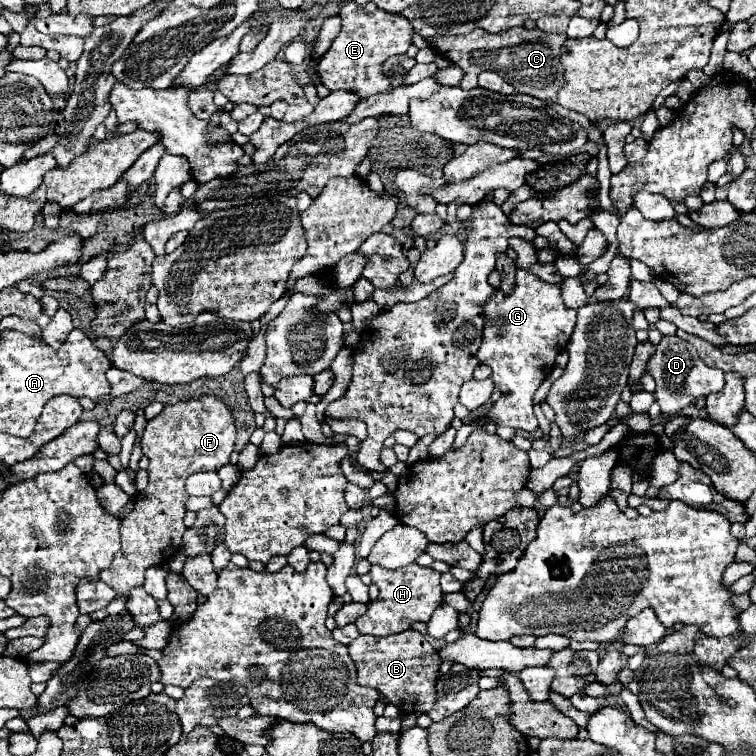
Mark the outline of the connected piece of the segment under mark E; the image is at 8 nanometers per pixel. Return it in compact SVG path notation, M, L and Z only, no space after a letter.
M347 2L341 8L341 32L333 40L329 52L319 60L319 78L329 90L349 90L359 94L359 98L369 98L391 90L391 82L383 74L383 62L393 54L405 54L411 46L413 28L407 18L399 14L389 14L377 8L373 2L359 8L355 2Z

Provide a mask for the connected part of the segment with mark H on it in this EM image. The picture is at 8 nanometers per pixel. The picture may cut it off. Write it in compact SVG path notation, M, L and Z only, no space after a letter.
M409 564L397 570L387 570L381 566L371 566L373 584L379 586L379 598L367 604L367 612L355 620L355 626L361 634L371 636L389 636L403 630L409 630L413 622L427 622L433 610L443 602L443 592L439 586L439 572L431 568L423 568L417 564Z

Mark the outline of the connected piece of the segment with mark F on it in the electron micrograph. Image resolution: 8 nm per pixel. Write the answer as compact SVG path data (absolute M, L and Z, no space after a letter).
M201 396L193 398L187 402L177 402L171 406L165 406L165 410L147 422L147 428L143 432L143 454L149 458L147 474L149 474L149 484L143 492L135 496L135 510L121 522L121 550L113 558L111 566L101 572L101 580L109 584L115 592L127 596L131 588L143 584L143 574L151 566L159 566L167 562L173 554L179 552L181 548L181 536L187 530L183 524L185 516L185 500L187 500L187 490L185 490L185 480L187 476L195 472L205 472L205 470L219 470L229 462L229 456L235 446L235 420L229 410L229 406L217 398L217 396Z

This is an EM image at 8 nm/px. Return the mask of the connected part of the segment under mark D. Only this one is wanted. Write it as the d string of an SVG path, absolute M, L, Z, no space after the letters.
M663 336L661 344L657 346L655 354L649 360L649 370L657 382L654 398L660 406L663 416L667 416L667 418L675 416L679 412L679 408L683 408L687 404L695 404L695 400L699 396L709 396L713 392L719 392L725 384L723 372L703 364L697 350L689 342L681 340L679 336Z

